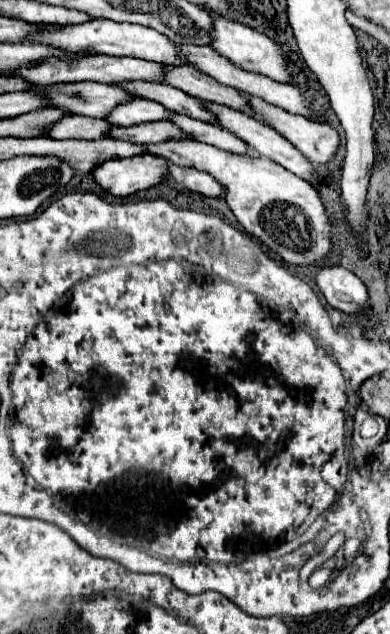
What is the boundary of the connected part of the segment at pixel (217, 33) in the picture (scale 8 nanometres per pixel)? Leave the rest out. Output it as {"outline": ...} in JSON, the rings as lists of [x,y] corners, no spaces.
{"outline":[[[217,17],[211,25],[211,47],[219,55],[227,57],[233,65],[239,65],[241,69],[261,73],[261,75],[275,79],[275,81],[281,81],[281,83],[287,83],[291,77],[291,73],[285,65],[285,55],[279,49],[279,45],[275,41],[271,41],[267,35],[257,33],[255,29],[251,29],[243,23],[237,23],[237,21],[231,21],[225,17]]]}

